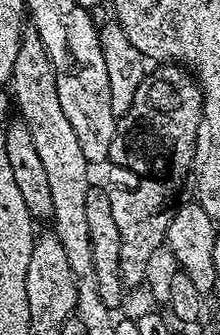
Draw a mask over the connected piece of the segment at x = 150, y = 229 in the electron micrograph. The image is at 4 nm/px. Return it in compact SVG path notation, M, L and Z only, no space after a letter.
M165 63L150 72L139 83L139 91L131 99L131 107L120 114L111 139L110 162L114 161L121 169L134 173L133 189L108 190L111 199L111 215L115 219L115 228L119 230L119 275L126 290L145 285L147 263L151 263L154 251L166 244L165 236L173 218L173 208L178 204L181 184L188 182L193 168L193 156L197 150L197 127L201 115L201 87L188 68L176 63Z

